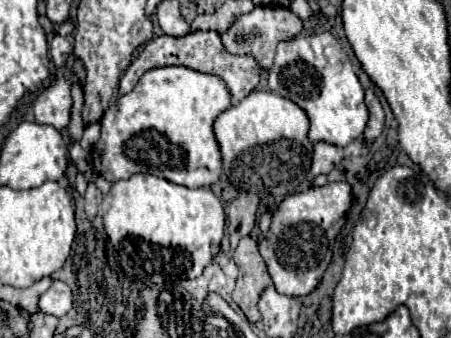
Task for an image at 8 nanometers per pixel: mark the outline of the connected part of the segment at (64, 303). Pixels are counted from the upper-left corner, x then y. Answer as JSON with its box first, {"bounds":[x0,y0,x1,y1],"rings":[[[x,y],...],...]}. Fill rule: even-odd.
{"bounds":[38,280,72,316],"rings":[[[56,280],[38,300],[38,310],[44,314],[64,316],[72,308],[72,290],[66,282]]]}

